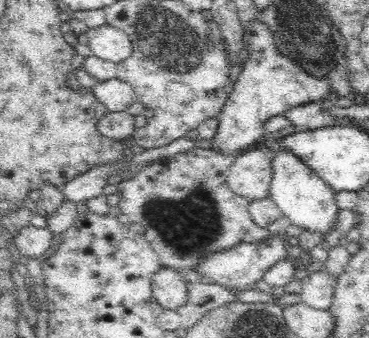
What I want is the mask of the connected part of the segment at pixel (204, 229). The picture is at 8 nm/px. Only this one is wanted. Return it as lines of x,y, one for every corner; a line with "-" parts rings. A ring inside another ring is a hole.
192,148
191,150
186,150
185,152
180,152
174,154
169,157
160,157
156,160
152,160
144,165
138,165
136,168
136,173
134,173
134,177
128,178
126,180
122,180
115,184
117,192
119,195
119,208
128,215
131,223
137,223
138,225
144,228
144,237
145,240
153,247
153,250
156,252
158,256
160,265
166,268
176,268
176,269
194,269
199,261
206,257
209,253
225,250
240,243
256,243
268,240
271,238
270,230
268,228
263,229
258,224
254,223
252,220
252,216
250,216
250,212
248,212
248,203
251,201
246,197
242,197
238,194
234,194
230,187
227,184
227,175
229,172
229,167
231,163
234,161
234,156
226,155
218,152
218,150
214,150
214,148

